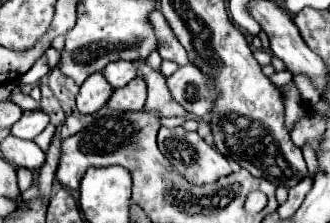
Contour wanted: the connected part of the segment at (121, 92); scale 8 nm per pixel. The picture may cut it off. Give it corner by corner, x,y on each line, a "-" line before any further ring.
137,76
125,88
117,88
109,98
107,106
119,112
135,112
135,110
143,110
145,100
147,100
147,86
143,78

